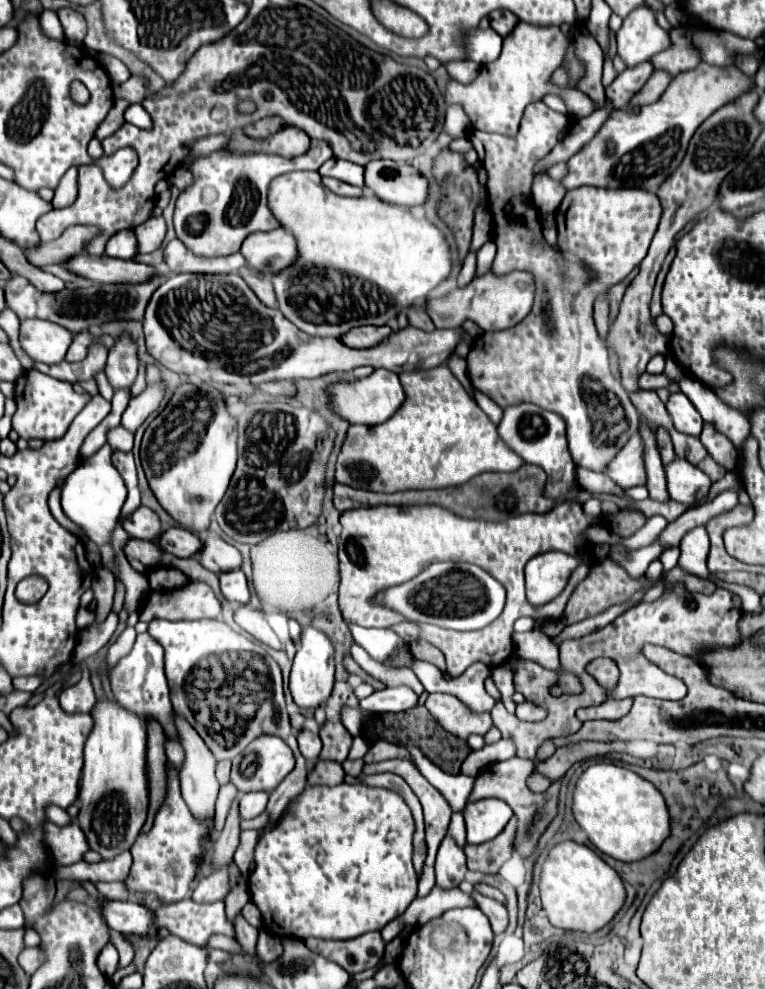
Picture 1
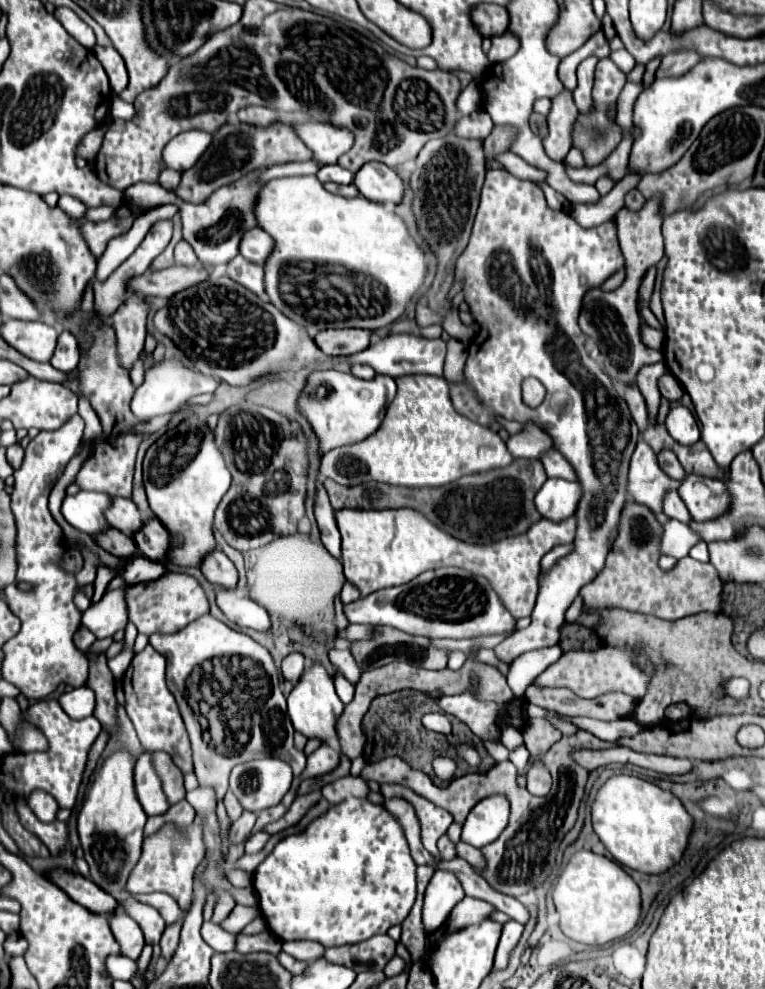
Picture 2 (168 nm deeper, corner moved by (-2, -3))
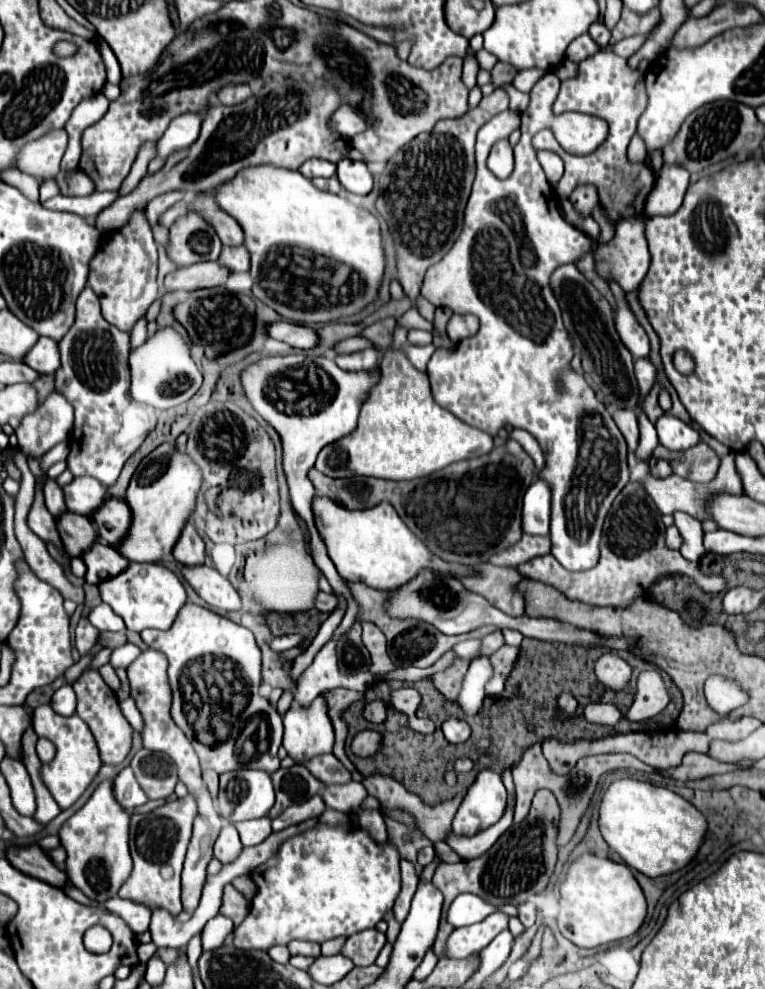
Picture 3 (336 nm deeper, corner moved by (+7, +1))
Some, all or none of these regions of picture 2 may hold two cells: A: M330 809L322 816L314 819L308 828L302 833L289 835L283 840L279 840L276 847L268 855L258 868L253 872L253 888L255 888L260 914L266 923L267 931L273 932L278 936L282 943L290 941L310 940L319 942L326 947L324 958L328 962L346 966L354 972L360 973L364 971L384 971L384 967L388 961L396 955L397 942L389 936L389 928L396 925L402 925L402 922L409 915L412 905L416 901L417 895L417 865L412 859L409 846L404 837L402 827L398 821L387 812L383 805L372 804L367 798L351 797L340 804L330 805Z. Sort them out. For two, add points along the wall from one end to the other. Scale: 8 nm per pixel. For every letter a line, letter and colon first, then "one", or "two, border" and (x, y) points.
A: two, border (387, 933), (374, 934), (362, 941), (326, 948)

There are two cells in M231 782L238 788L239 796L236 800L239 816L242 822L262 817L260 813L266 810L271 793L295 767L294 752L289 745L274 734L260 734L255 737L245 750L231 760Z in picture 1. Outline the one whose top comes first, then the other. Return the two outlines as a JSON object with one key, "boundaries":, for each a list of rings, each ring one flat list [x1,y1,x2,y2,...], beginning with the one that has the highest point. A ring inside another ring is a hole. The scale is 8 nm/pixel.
{"boundaries":[[[265,733,256,736,231,762,231,782,236,785,239,793,268,792,269,794,295,767,294,752,289,745,281,737]],[[268,792,239,793,236,800,242,822,256,818,257,816,262,817,260,813,266,810,268,799]]]}

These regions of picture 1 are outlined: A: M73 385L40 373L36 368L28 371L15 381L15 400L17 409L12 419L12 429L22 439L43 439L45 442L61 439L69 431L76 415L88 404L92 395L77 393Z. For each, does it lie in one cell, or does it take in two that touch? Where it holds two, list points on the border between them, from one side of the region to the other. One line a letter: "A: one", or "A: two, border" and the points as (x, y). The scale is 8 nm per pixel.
A: one

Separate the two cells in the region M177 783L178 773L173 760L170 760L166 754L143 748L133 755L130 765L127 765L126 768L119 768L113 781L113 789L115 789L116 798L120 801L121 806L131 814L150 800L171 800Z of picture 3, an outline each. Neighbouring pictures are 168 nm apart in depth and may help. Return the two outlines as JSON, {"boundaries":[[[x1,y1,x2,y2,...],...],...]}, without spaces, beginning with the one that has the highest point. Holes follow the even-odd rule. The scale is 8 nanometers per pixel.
{"boundaries":[[[143,748,133,755,130,765,150,800,173,798,178,773,169,756]],[[127,765,126,768,119,768,113,781,113,789,115,789,116,798,120,801,121,806,130,814,150,801,144,792,144,788,141,788,141,785,138,784,131,765]]]}

